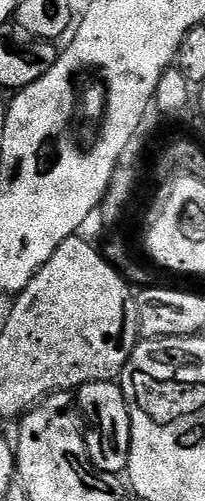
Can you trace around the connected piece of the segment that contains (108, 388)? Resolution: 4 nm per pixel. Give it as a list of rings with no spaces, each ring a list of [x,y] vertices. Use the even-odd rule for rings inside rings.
[[[107,379],[84,383],[75,392],[74,403],[82,420],[84,440],[88,446],[90,461],[100,471],[111,475],[123,476],[130,461],[130,441],[132,426],[130,425],[130,409],[126,405],[124,390],[119,382]],[[80,407],[80,411],[79,411]]]

